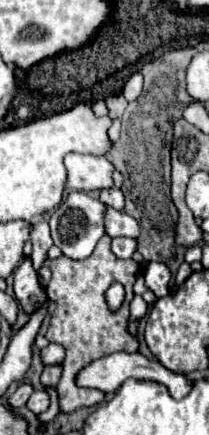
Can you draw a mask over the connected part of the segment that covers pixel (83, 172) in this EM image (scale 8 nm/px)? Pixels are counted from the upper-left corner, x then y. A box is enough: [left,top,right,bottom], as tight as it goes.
[64,153,114,191]

